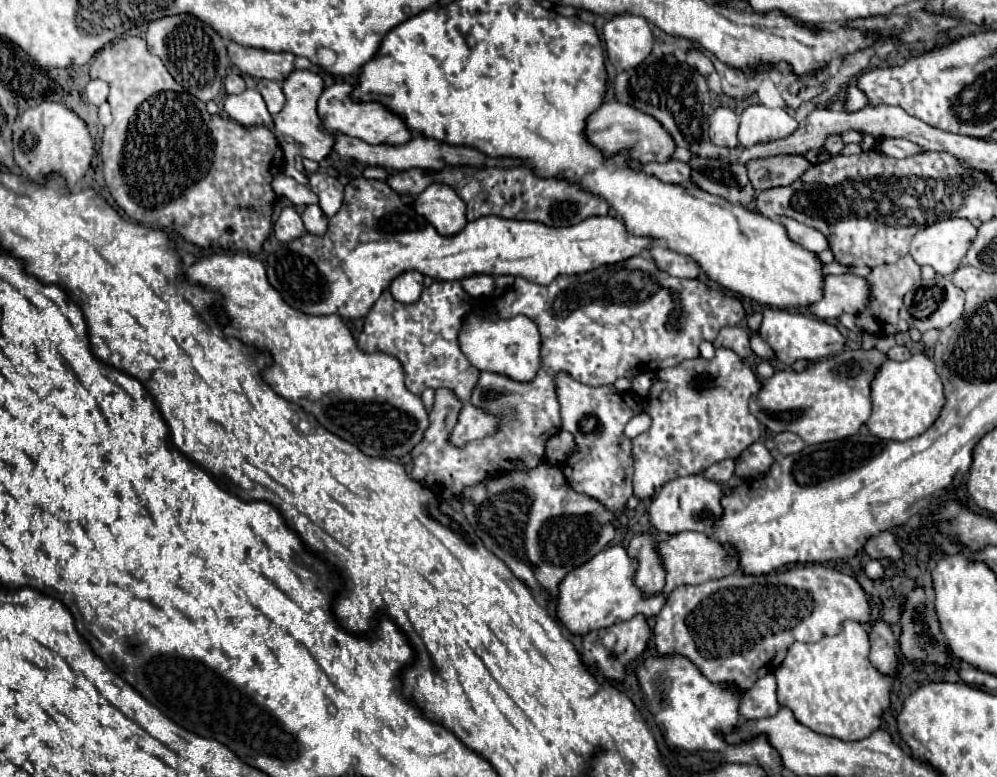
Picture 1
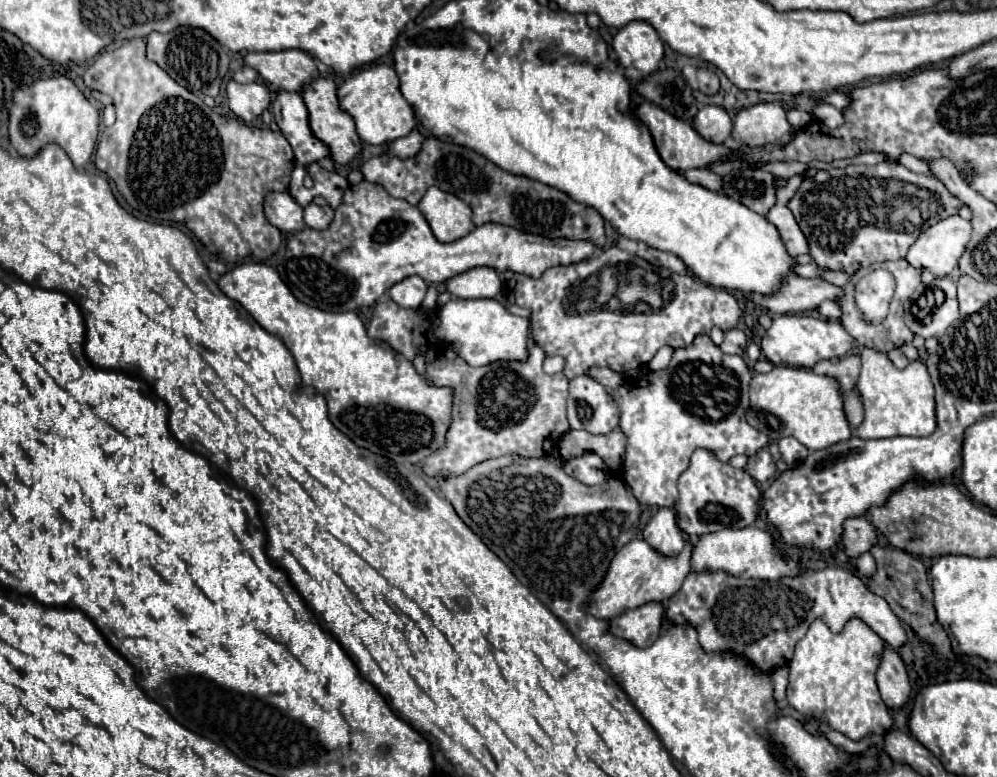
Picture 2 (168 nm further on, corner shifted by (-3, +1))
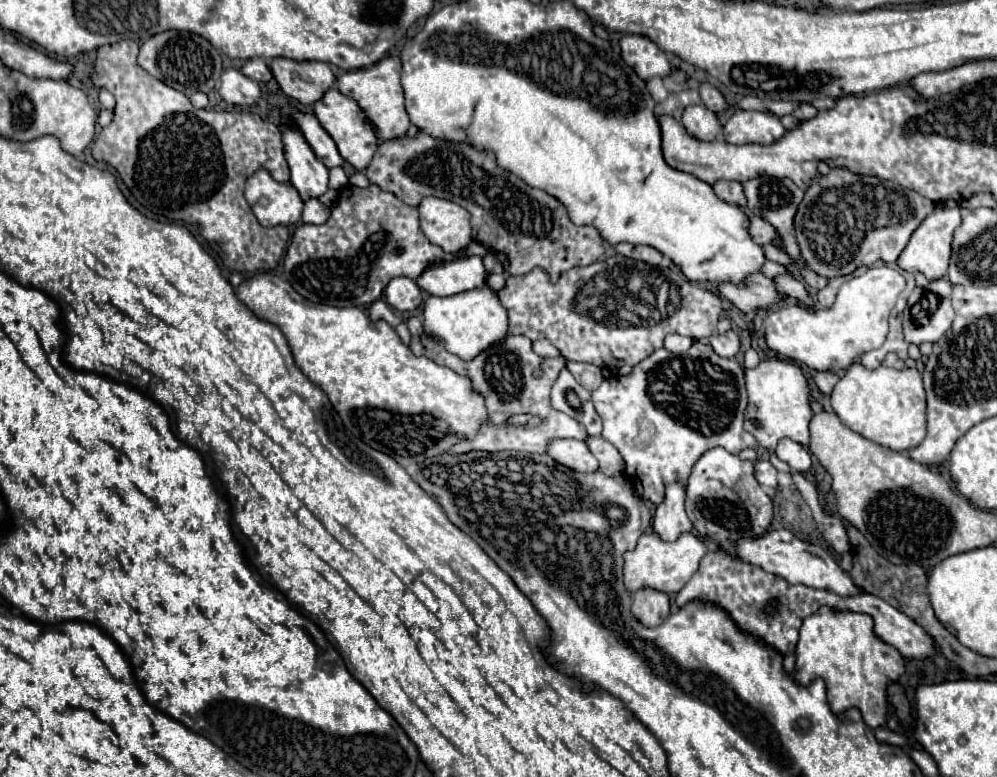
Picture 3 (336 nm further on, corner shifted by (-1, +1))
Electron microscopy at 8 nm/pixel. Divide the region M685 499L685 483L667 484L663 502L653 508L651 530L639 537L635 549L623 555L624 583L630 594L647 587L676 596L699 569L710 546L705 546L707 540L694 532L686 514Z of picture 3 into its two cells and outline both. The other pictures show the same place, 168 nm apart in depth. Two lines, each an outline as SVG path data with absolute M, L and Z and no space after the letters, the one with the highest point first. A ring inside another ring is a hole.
M669 483L665 487L665 498L654 506L651 530L663 540L674 541L683 532L693 530L693 524L685 509L685 483Z
M650 530L639 537L635 549L623 555L624 583L627 591L633 595L641 588L654 588L676 596L690 578L697 572L702 558L708 553L707 540L698 536L694 530L683 532L674 541L661 539L656 532Z

